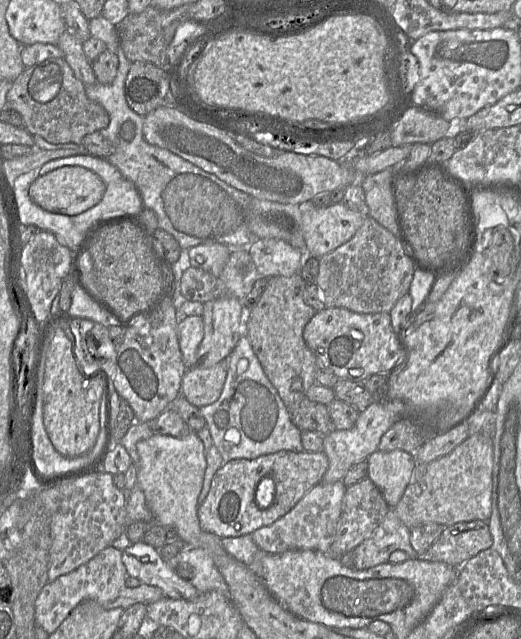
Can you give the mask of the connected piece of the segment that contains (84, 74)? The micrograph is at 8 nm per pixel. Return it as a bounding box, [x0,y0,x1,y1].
[56,29,97,85]

